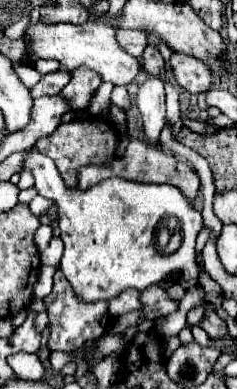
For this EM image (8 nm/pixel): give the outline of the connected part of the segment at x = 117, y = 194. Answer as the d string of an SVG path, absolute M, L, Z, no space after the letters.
M36 146L29 150L28 157L23 170L32 173L36 191L42 197L54 199L58 205L60 237L64 241L60 271L78 299L86 303L110 301L130 287L144 291L146 287L164 281L174 271L192 277L188 279L188 287L198 285L194 247L196 235L204 225L202 213L196 211L176 187L142 185L114 177L88 191L70 191L64 187L50 157L38 151Z

